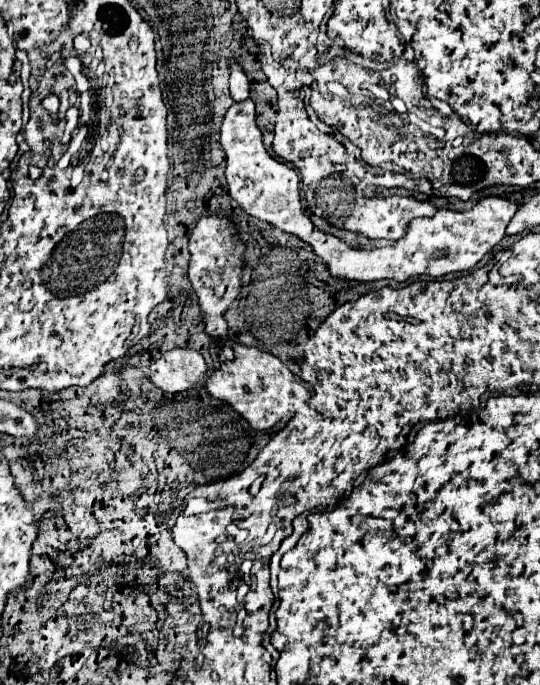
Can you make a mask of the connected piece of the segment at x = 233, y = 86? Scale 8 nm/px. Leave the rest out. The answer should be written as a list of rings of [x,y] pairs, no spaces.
[[[234,68],[232,74],[230,74],[230,94],[236,102],[246,100],[248,94],[250,94],[250,82],[240,68]]]

